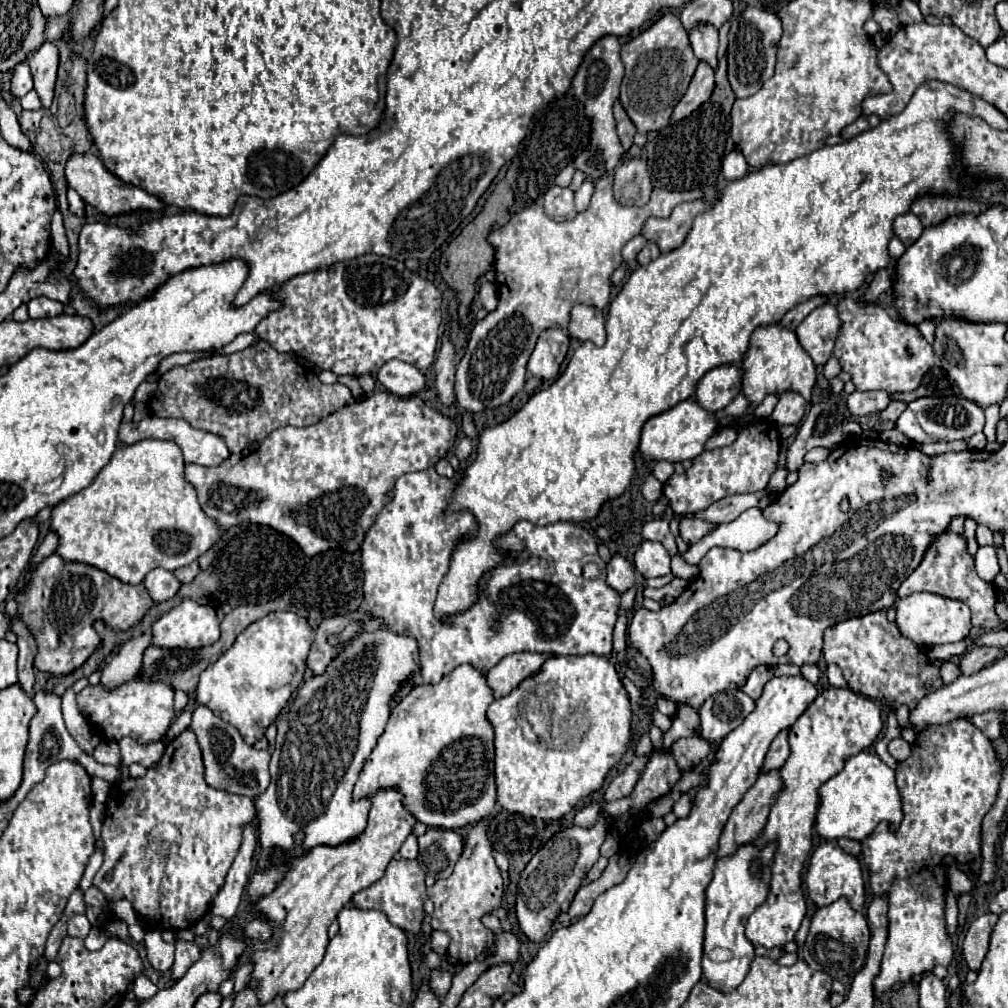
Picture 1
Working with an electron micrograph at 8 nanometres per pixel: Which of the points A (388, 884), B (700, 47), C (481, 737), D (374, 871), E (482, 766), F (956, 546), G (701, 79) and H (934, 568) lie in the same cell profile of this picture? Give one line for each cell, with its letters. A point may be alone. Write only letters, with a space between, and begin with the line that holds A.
A
B
C E
D
F H
G

